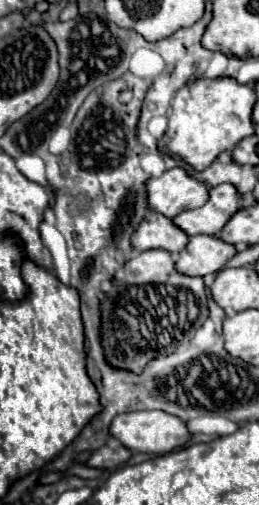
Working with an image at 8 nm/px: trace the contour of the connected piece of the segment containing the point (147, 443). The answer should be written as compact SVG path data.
M138 410L138 412L124 412L118 414L110 426L110 436L114 440L118 440L122 446L126 446L132 452L146 452L146 454L166 454L172 452L174 448L182 446L188 442L190 432L186 428L186 424L172 416L172 414L164 414L162 410Z

